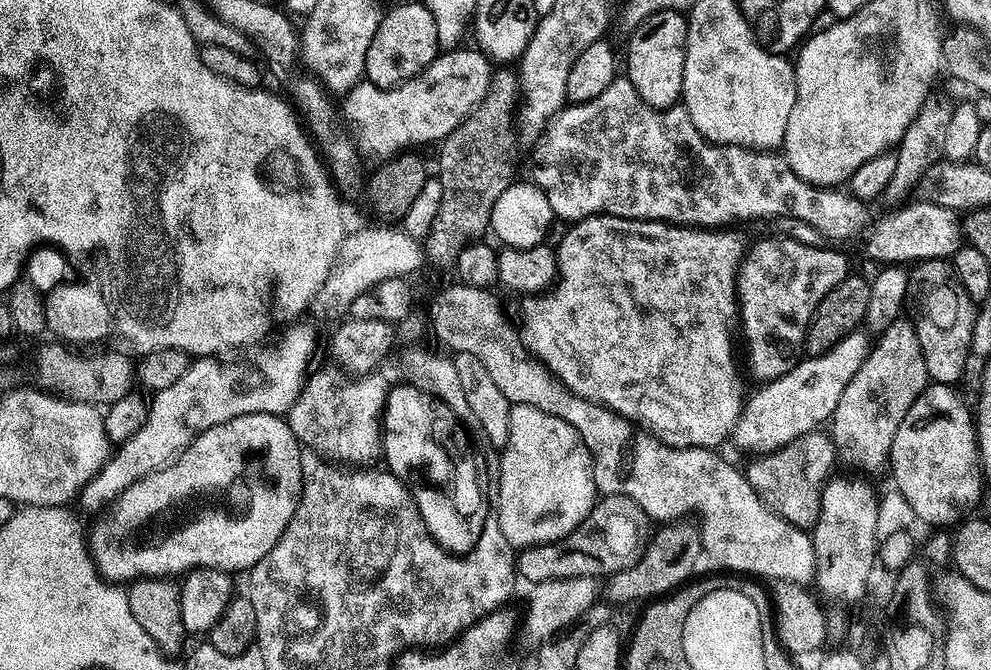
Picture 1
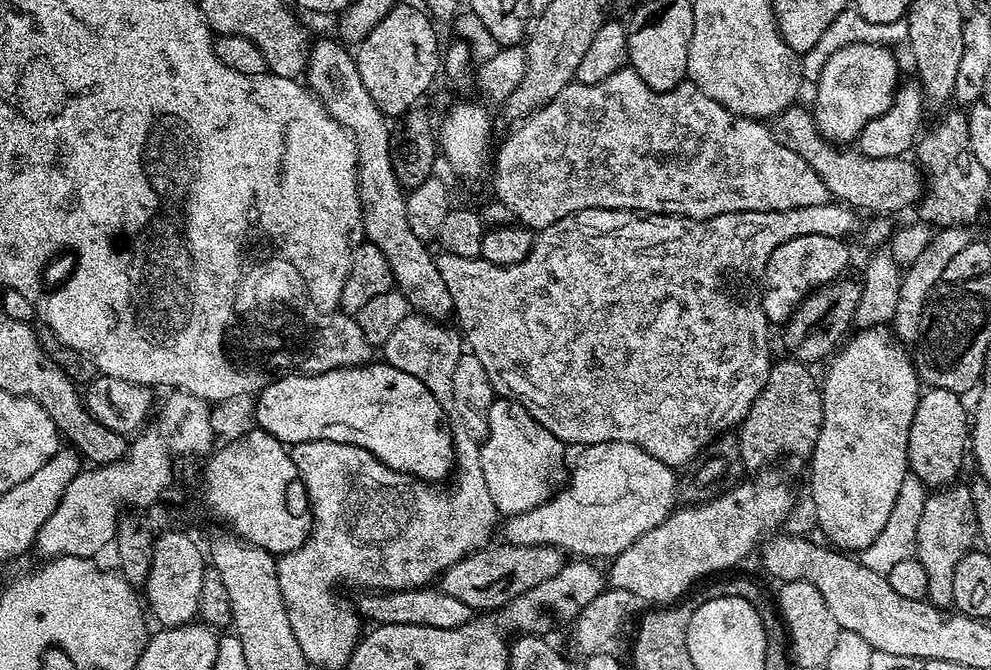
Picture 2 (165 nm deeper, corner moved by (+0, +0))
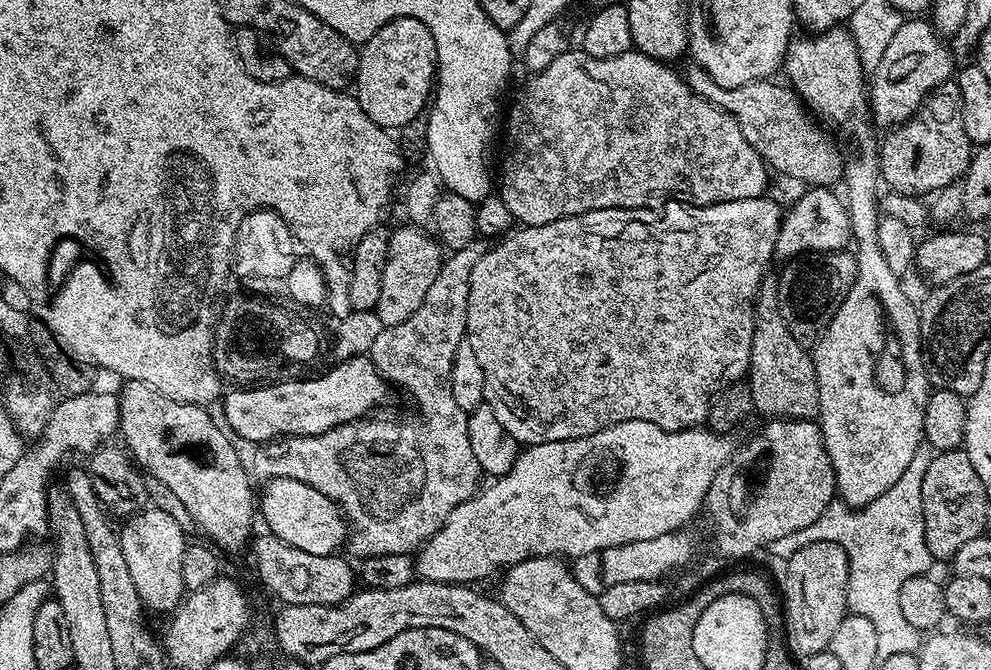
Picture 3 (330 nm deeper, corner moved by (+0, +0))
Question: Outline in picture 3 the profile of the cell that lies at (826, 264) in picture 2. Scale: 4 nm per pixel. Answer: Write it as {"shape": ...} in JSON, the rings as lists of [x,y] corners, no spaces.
{"shape":[[[812,186],[797,198],[792,209],[783,213],[778,230],[776,256],[781,261],[795,260],[810,252],[842,252],[852,244],[852,231],[848,209],[831,187]]]}

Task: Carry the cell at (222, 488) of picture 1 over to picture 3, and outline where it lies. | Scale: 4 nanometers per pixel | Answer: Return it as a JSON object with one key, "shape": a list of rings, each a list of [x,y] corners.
{"shape":[[[274,476],[267,483],[264,493],[258,496],[258,512],[264,515],[271,535],[282,538],[282,542],[290,542],[290,546],[298,546],[298,550],[306,550],[306,554],[331,556],[340,543],[340,547],[345,543],[346,517],[339,504],[314,490],[314,486],[294,478]]]}

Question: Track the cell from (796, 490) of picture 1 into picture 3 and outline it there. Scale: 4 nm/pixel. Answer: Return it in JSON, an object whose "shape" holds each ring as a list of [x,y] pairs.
{"shape":[[[765,275],[756,295],[754,338],[750,346],[750,362],[746,383],[753,395],[753,406],[764,418],[778,420],[816,420],[820,410],[818,378],[809,349],[790,334],[790,326],[782,322],[778,310],[777,277]]]}

